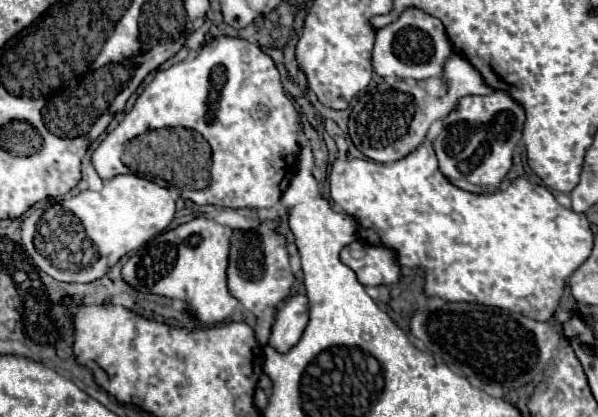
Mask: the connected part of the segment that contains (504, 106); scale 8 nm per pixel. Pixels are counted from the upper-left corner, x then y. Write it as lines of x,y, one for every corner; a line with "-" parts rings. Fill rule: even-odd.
505,91
493,95
467,95
443,119
443,131
433,141
441,173
459,189
469,193
495,193
513,165
513,149
521,141
525,111

